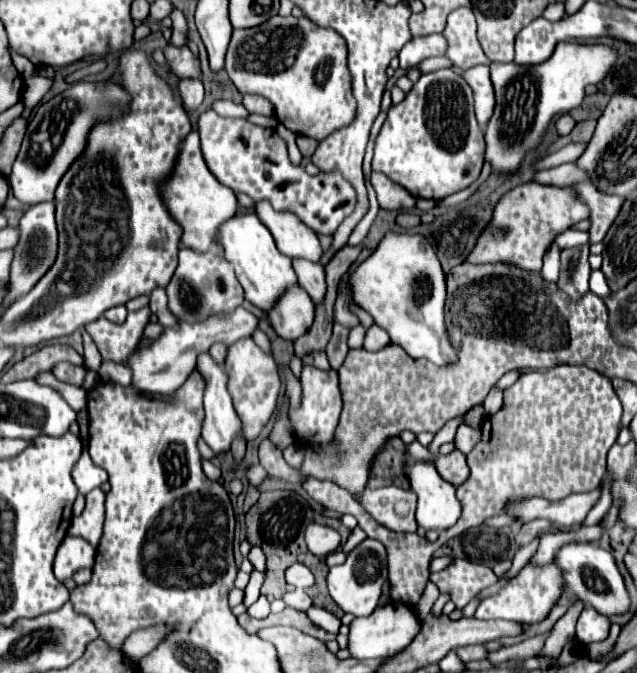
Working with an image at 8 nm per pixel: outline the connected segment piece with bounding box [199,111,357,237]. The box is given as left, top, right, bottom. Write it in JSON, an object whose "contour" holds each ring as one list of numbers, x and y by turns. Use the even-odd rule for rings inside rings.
{"contour":[[205,111,199,115,199,133,201,133,201,149,203,157,207,161,209,171,217,177,219,183,231,187,235,193,245,193,253,201,269,201,279,211,291,211,303,219,305,225,309,225,319,235,333,235,335,229,343,223,345,217,349,217,351,211,355,211,357,205,357,193,349,181,339,171,327,171,319,175,309,175,301,165,293,165,289,161,287,143,277,135,271,127,259,127,249,123,247,119,225,119,219,117,215,111]]}

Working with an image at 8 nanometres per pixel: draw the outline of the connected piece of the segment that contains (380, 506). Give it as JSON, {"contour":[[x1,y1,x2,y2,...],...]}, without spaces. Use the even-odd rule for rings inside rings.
{"contour":[[383,487,383,489,367,489,359,495,361,507,381,525,385,525,391,531,397,533,415,533,417,523,415,523,415,493,405,491,401,487],[405,499,405,509,407,515,405,519,395,513,395,503]]}

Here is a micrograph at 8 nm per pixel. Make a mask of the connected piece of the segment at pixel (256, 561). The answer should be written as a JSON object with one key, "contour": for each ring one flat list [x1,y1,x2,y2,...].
{"contour":[[251,547,251,551,249,551,249,561,251,561,251,565,253,565,255,569,259,569,261,573,265,571,265,555,263,555,261,547]]}

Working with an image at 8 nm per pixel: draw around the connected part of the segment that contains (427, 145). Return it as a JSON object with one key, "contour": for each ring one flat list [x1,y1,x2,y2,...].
{"contour":[[441,69,435,73,423,73,407,97,399,105,391,105,387,119,375,139,373,171,383,173,417,199,441,201,447,195,453,195,477,181,483,167,483,151,485,141,473,113,471,87,453,69]]}

